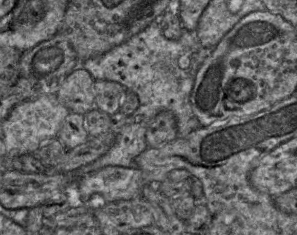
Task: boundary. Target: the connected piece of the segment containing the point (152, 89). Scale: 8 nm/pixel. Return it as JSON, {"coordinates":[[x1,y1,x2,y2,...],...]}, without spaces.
{"coordinates":[[155,20,120,45,80,64,90,72,94,80,112,80,123,85,126,90,135,92,139,98,139,106,127,116,125,124,115,134,114,144,104,155,72,172,67,172,71,180,79,180,107,166,136,167,135,158,148,148,147,128,161,111,170,111,175,116,178,137,185,137,201,127,190,104,190,94,198,70,190,67,190,59,201,47,195,32,184,29,177,40,167,39]]}

